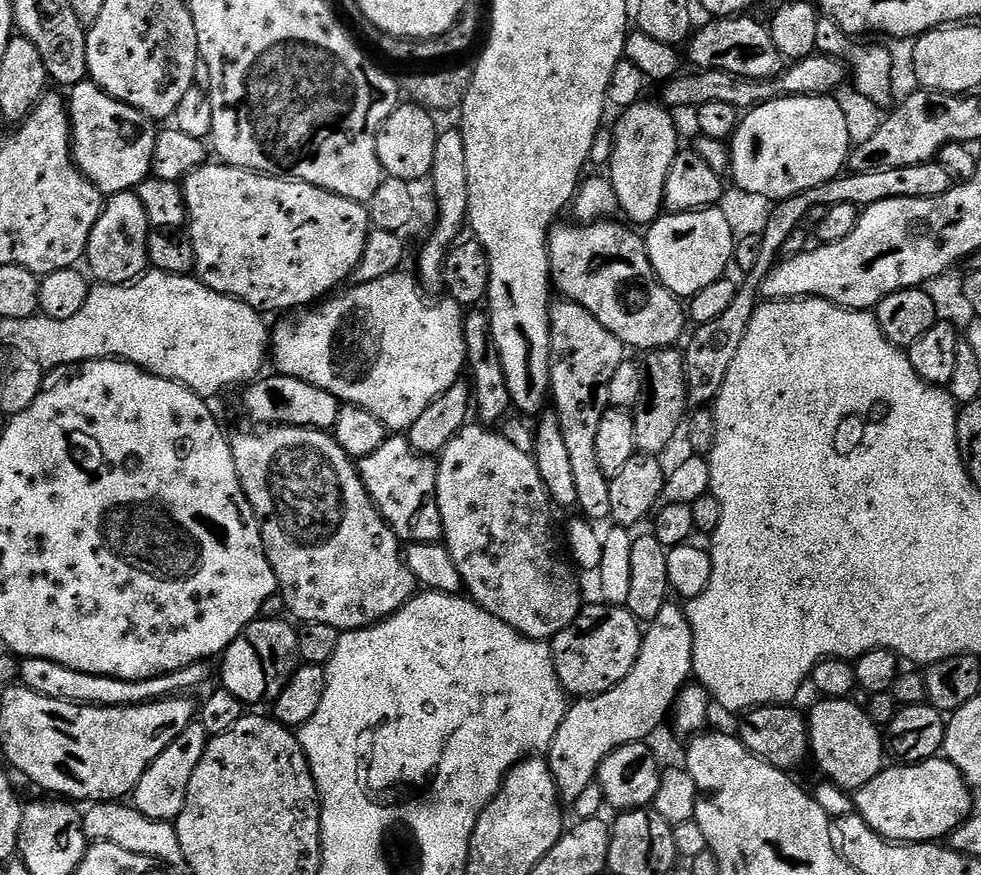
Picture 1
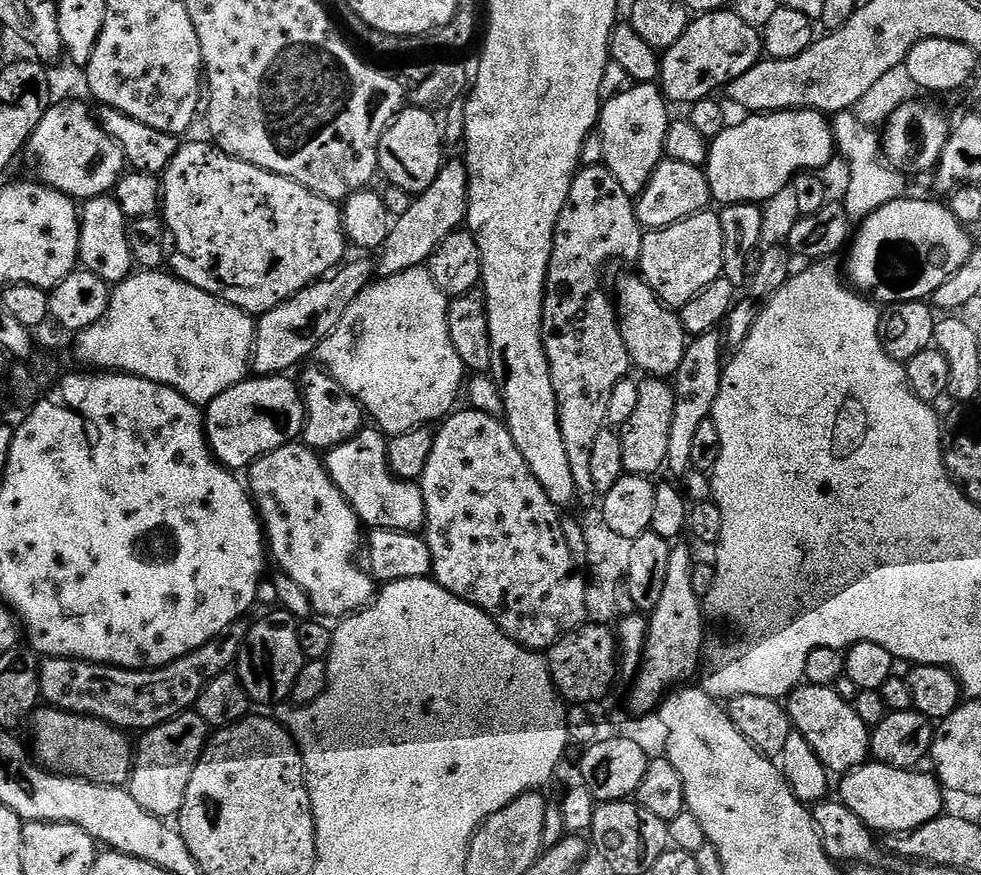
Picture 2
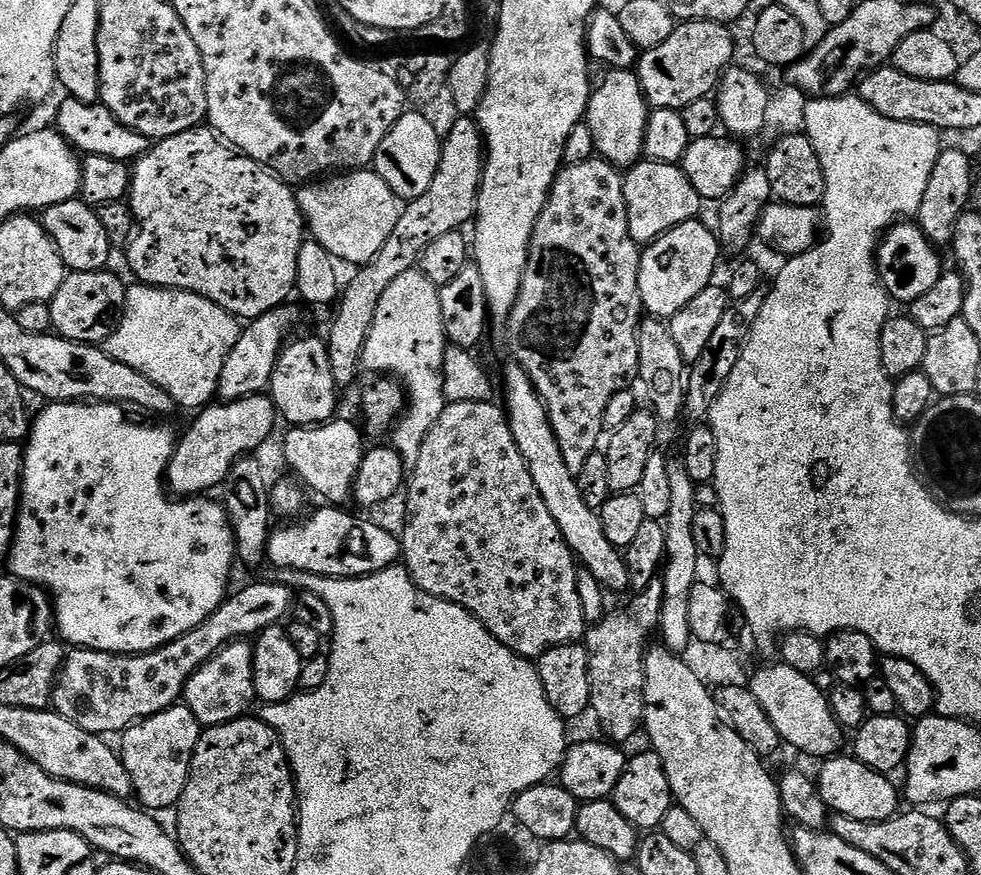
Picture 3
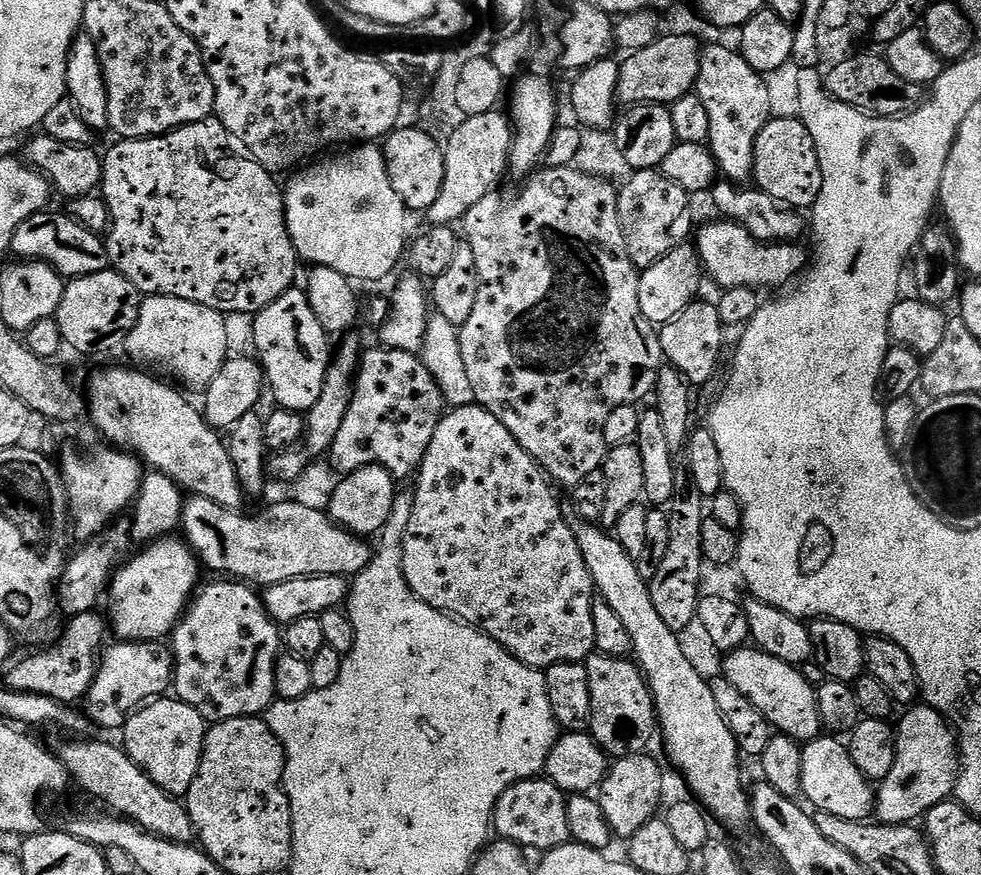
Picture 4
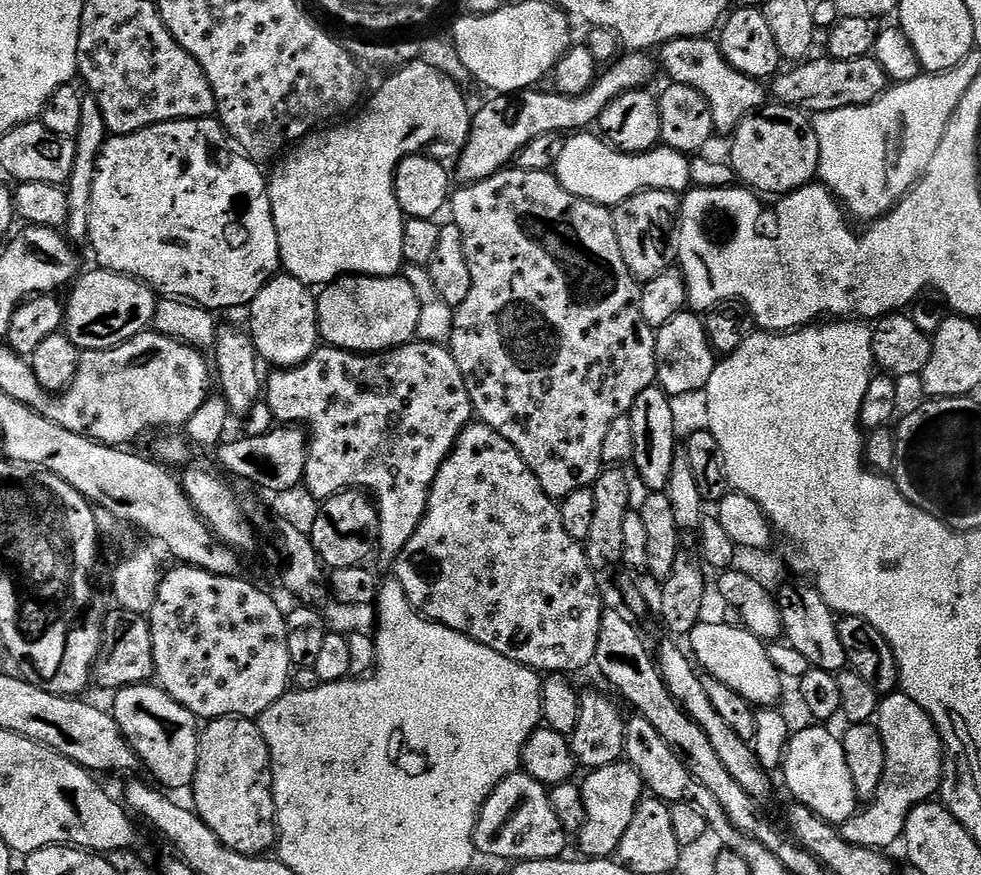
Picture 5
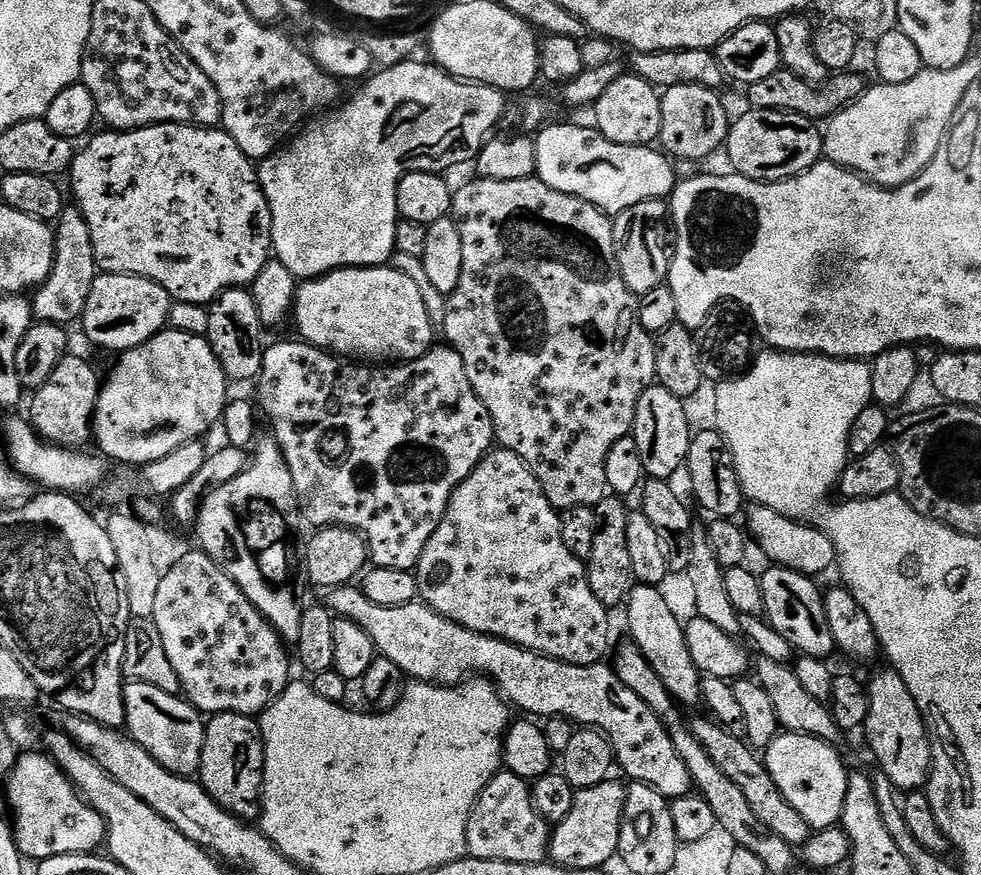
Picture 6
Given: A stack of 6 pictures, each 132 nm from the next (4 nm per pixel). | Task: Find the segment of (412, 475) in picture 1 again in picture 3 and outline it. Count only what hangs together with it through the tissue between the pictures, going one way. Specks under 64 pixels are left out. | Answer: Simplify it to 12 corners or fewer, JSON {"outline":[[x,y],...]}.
{"outline":[[361,425],[292,426],[291,475],[321,501],[353,499]]}

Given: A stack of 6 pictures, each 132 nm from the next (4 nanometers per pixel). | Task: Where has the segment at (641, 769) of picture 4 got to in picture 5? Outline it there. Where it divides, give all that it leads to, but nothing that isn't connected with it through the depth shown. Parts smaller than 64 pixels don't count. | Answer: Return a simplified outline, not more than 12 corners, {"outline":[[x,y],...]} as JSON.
{"outline":[[627,762],[594,768],[580,784],[581,853],[619,853],[646,795]]}

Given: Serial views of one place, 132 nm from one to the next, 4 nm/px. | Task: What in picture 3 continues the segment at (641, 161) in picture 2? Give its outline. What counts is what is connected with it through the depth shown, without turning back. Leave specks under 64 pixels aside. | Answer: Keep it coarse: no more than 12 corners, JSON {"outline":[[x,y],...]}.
{"outline":[[632,70],[595,85],[586,122],[617,170],[639,164],[650,105]]}

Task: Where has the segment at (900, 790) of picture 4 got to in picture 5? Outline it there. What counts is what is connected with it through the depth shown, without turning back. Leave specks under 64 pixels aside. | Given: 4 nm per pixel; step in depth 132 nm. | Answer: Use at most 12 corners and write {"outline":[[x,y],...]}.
{"outline":[[897,690],[874,723],[886,754],[854,846],[888,850],[914,806],[939,793],[946,753],[936,724]]}

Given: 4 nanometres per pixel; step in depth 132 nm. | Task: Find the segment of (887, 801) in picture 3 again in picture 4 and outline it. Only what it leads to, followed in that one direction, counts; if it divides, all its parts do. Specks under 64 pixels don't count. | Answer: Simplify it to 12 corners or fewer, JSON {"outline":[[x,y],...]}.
{"outline":[[835,735],[800,753],[800,790],[816,812],[867,821],[873,785]]}

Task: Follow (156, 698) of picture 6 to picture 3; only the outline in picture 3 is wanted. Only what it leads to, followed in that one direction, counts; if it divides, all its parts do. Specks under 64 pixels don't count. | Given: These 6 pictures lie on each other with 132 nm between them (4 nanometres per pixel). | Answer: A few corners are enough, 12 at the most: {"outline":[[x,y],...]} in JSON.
{"outline":[[183,706],[128,729],[145,809],[180,803],[202,726]]}

